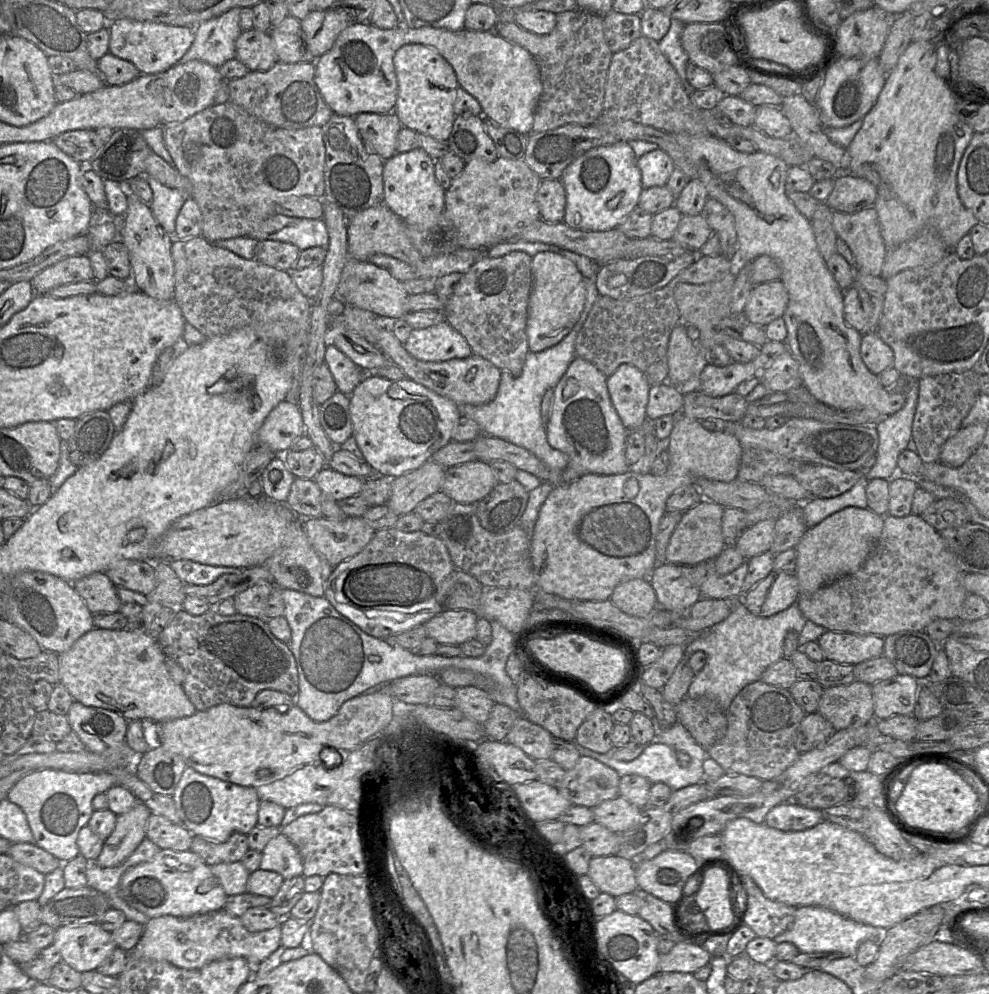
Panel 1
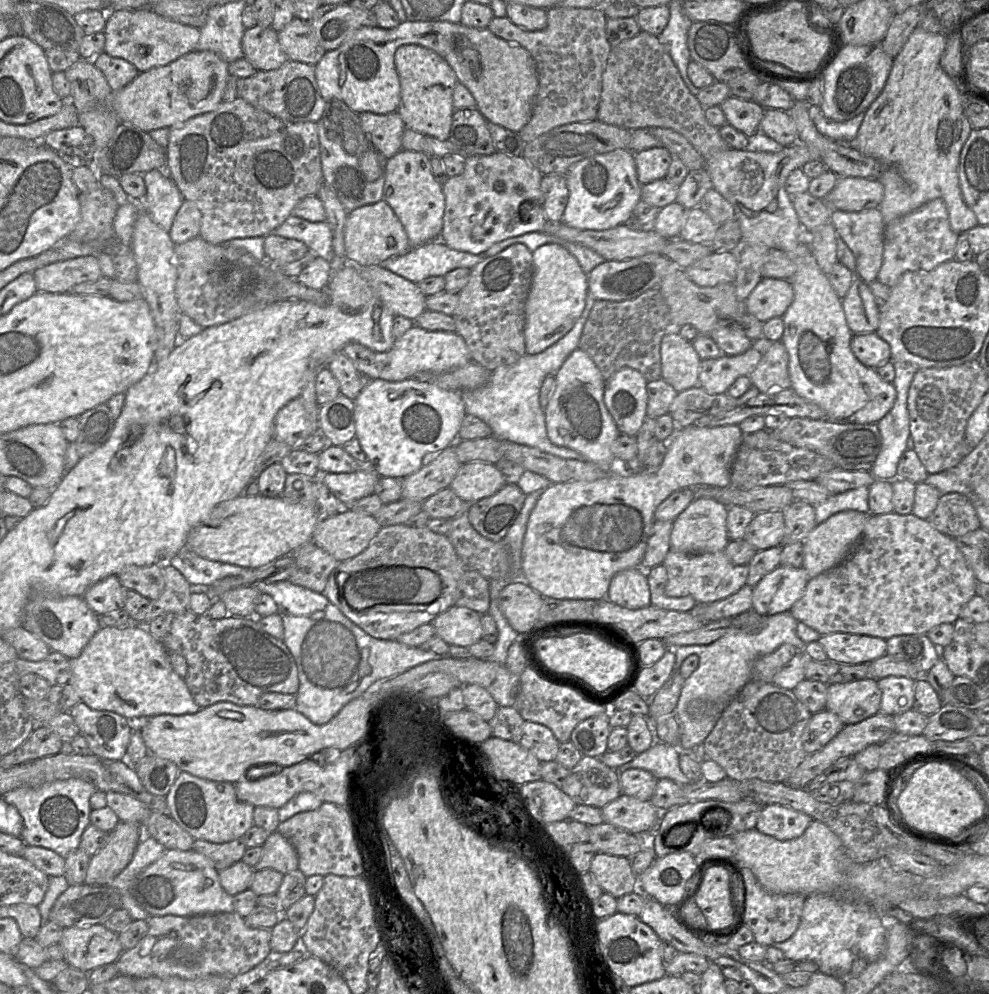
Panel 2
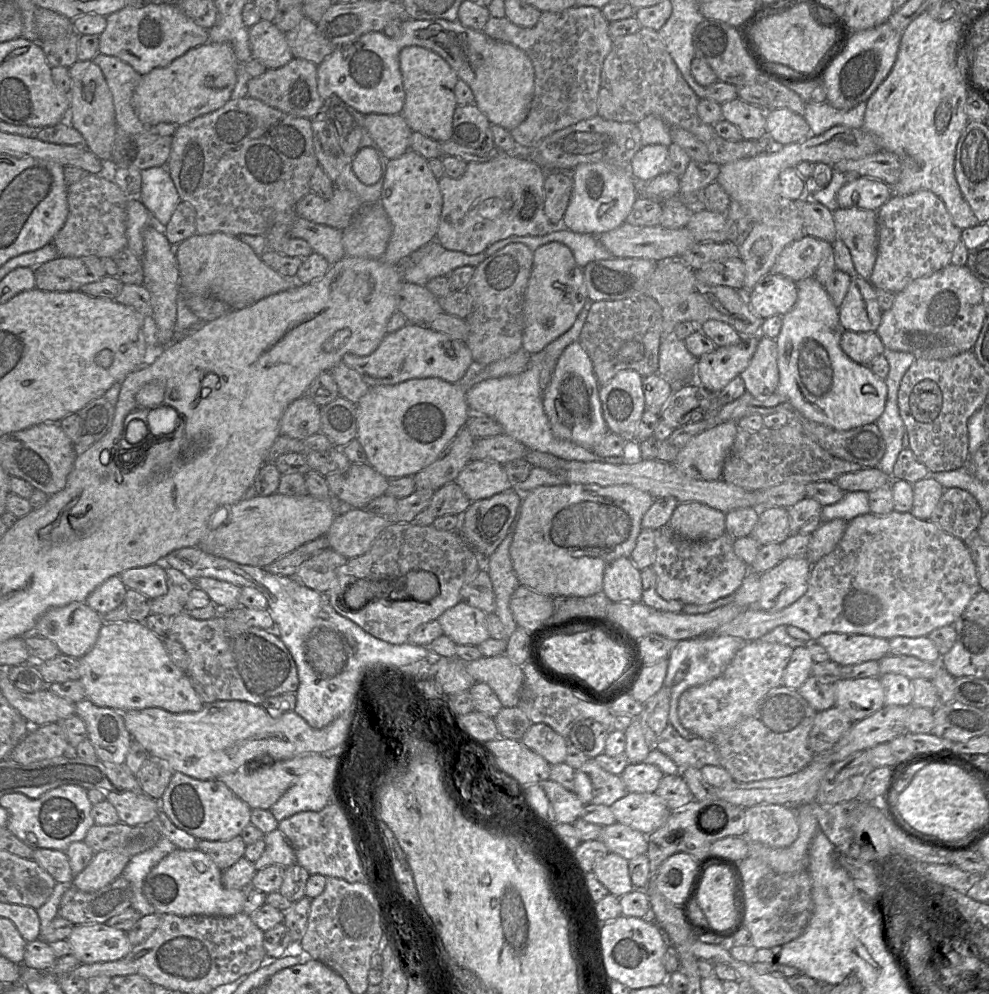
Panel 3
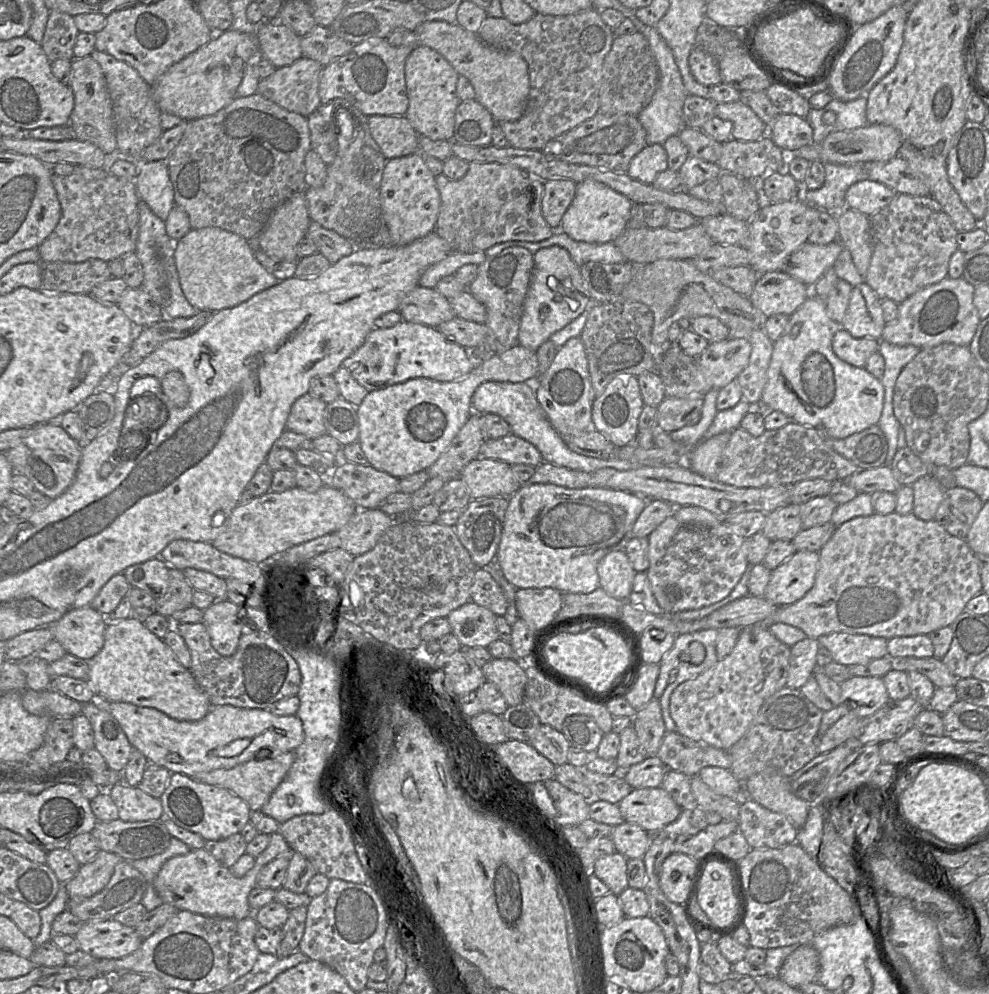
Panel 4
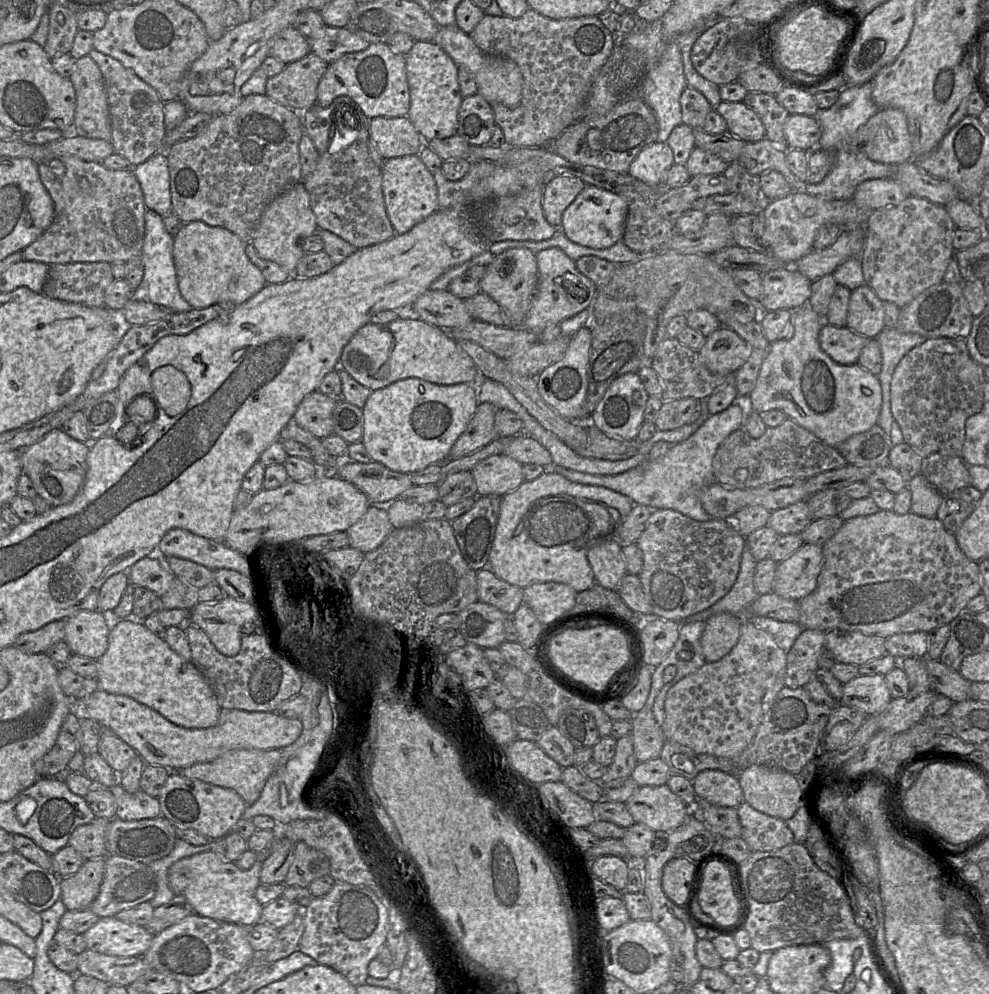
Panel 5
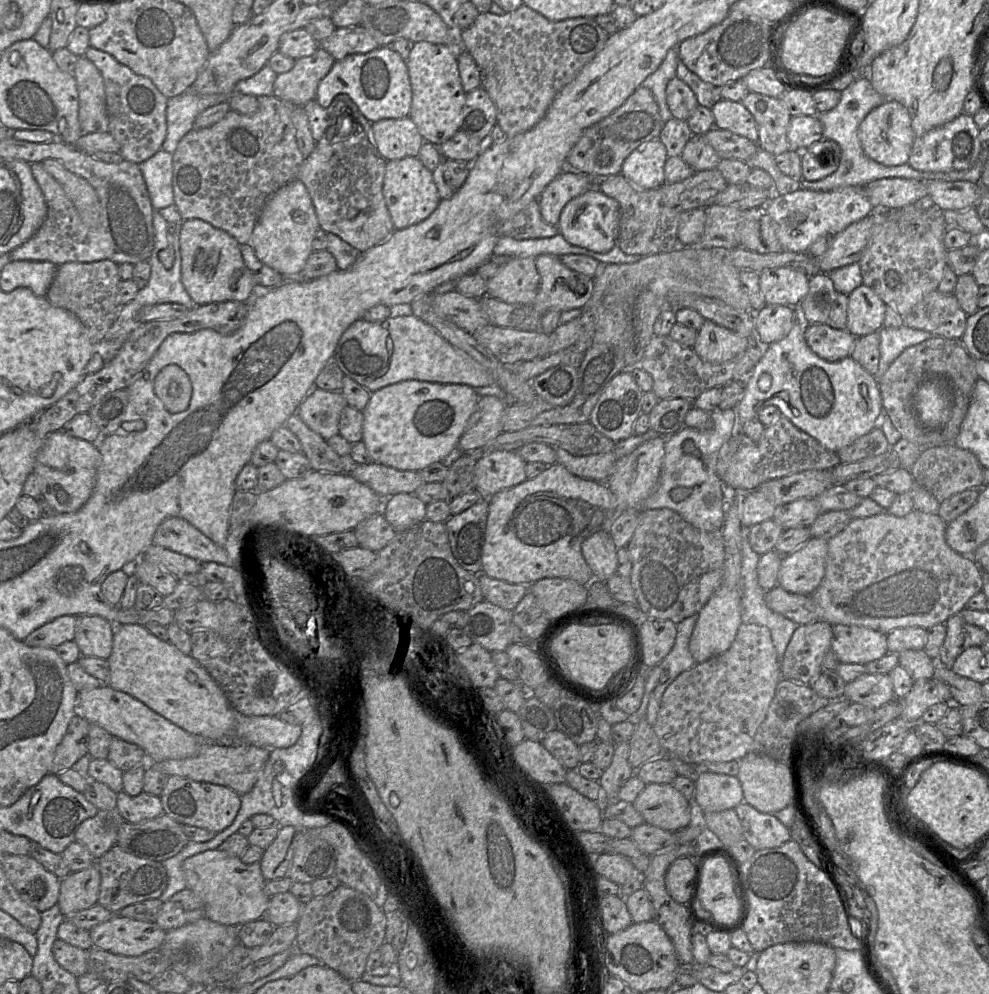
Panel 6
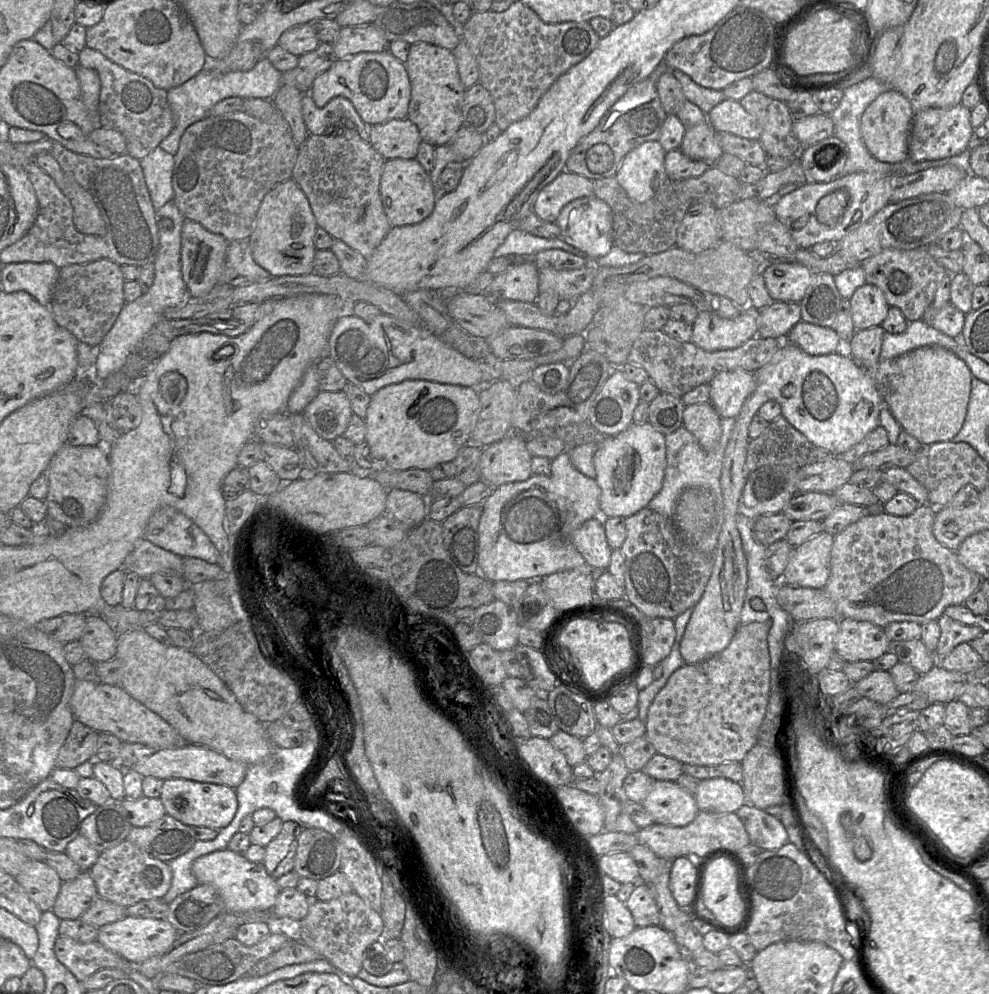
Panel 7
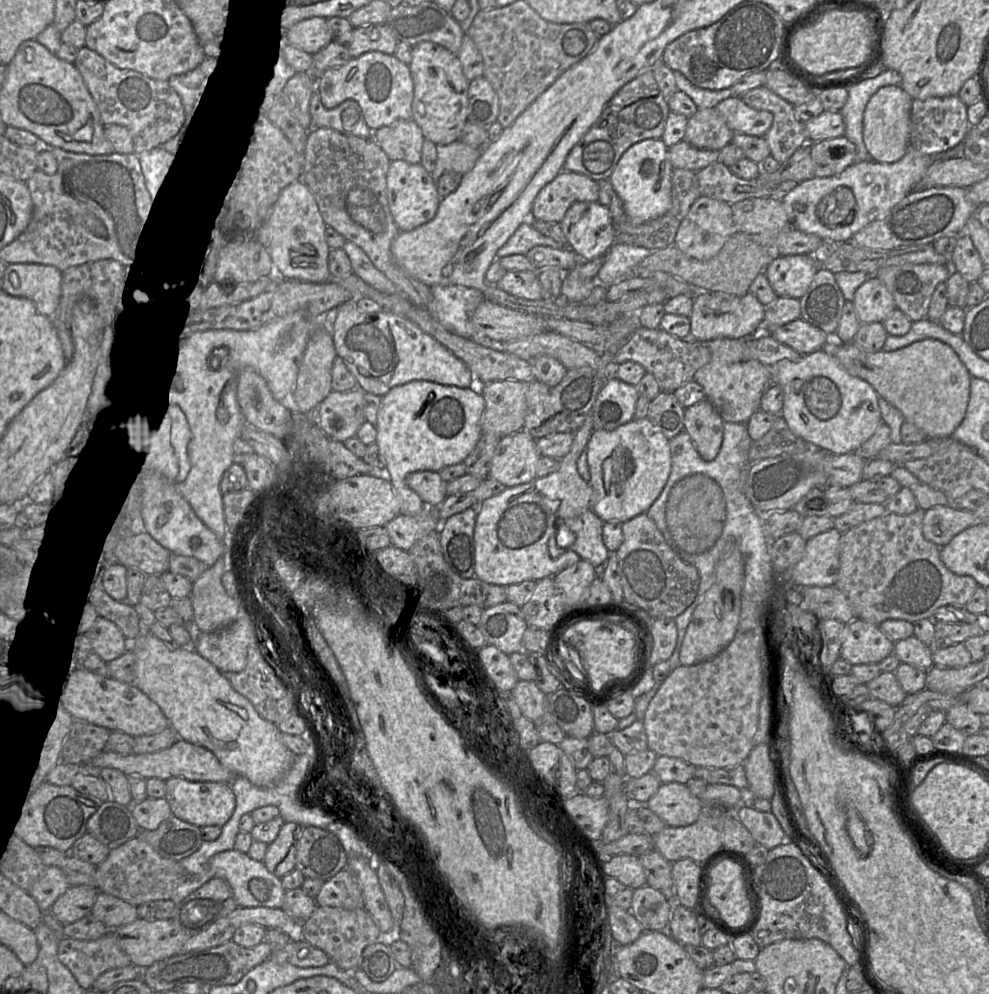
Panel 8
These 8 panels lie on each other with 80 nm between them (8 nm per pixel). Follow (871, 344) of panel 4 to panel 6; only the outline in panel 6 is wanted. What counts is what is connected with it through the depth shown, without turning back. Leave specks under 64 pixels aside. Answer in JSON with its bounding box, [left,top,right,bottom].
[804,324,856,362]

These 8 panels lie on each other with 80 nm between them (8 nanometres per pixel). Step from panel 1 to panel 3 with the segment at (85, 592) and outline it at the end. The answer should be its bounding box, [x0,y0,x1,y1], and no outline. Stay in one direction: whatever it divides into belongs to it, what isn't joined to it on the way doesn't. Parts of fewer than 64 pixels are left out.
[85,576,127,616]

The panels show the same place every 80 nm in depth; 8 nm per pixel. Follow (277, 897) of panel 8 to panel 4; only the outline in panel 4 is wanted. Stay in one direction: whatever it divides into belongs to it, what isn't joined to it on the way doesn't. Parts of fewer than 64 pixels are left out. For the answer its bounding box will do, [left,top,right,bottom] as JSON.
[153,831,292,919]

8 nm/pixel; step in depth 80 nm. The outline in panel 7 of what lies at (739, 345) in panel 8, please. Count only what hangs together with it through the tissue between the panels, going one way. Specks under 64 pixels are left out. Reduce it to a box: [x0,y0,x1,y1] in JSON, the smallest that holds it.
[708,370,756,418]

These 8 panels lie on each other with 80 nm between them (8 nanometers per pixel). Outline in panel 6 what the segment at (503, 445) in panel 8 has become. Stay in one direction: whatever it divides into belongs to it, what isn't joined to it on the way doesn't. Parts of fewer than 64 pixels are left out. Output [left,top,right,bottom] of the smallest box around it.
[475,451,526,499]

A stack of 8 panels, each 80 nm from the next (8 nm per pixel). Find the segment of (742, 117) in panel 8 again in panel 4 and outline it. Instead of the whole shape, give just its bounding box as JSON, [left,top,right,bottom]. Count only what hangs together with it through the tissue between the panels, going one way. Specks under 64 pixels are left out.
[715,101,767,141]

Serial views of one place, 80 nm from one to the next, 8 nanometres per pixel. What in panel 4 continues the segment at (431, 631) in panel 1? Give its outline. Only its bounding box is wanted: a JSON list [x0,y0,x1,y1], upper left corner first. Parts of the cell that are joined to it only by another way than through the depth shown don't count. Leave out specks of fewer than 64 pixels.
[447,601,498,648]

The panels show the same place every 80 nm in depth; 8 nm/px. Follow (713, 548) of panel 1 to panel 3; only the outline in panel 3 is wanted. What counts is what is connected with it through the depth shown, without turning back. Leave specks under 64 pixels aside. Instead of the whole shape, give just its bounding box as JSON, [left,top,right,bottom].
[669,502,726,540]

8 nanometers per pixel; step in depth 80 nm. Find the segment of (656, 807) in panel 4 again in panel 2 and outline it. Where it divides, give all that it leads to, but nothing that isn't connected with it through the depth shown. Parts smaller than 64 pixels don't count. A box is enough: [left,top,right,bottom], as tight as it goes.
[601,794,661,835]

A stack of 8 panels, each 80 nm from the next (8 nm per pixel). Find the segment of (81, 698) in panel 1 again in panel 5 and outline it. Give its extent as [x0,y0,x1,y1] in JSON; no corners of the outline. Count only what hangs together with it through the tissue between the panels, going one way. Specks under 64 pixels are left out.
[98,620,221,729]

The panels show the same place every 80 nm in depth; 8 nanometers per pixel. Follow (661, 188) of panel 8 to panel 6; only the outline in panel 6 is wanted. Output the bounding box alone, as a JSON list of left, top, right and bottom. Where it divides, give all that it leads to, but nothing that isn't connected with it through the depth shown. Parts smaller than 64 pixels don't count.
[620,138,667,189]

